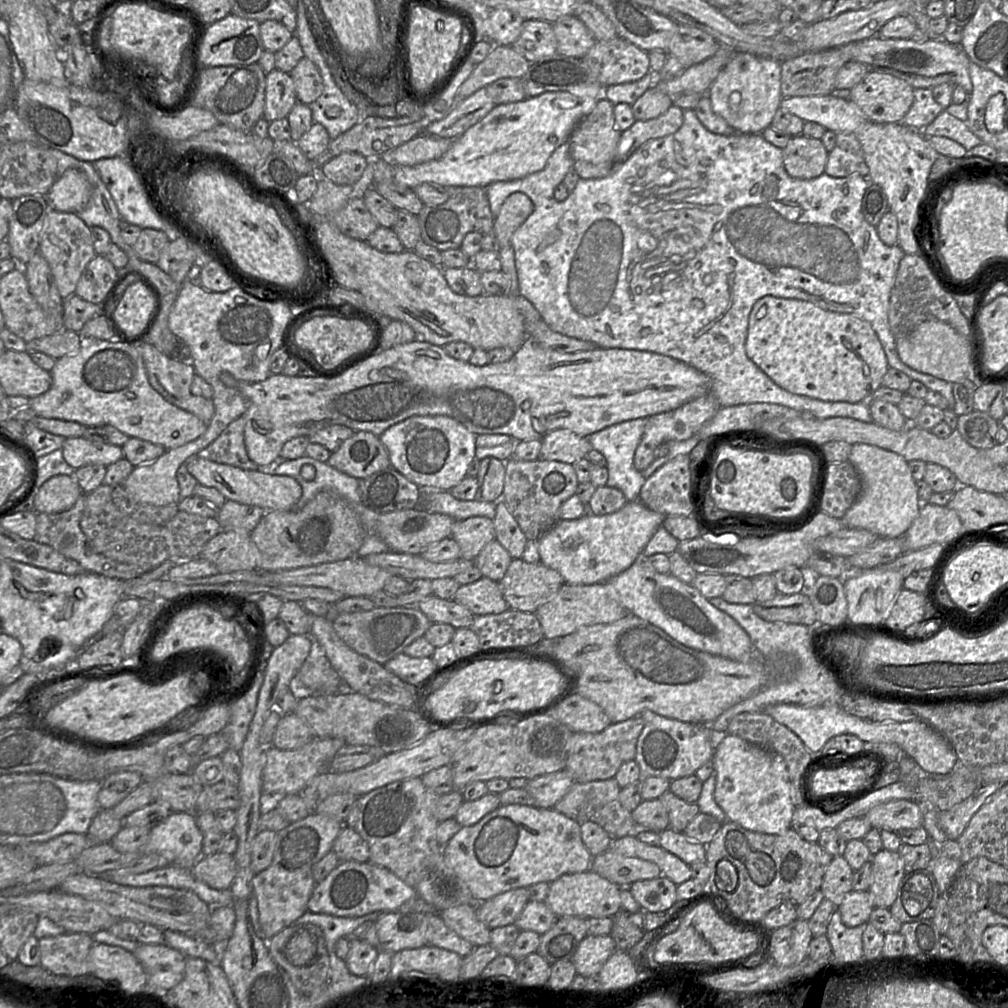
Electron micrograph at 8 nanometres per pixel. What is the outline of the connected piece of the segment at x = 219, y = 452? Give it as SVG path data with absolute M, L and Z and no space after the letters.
M244 416L236 418L211 444L201 450L198 456L243 470L258 470L259 466L249 458L246 451L244 427Z

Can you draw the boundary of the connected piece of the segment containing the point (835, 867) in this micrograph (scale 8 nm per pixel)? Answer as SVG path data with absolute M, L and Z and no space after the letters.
M833 856L828 865L820 890L825 899L838 907L847 893L852 891L853 870L843 856Z

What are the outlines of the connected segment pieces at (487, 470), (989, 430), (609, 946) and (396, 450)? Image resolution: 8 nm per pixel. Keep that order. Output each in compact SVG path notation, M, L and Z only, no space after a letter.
M485 457L479 462L476 499L496 503L502 499L505 479L505 462Z
M978 410L959 416L956 428L968 444L980 450L988 450L998 444L998 429L999 421Z
M588 934L579 944L572 962L577 975L589 978L598 975L616 951L616 945L610 935Z
M415 415L390 426L379 438L389 454L390 466L409 481L415 483L422 491L449 491L467 476L468 466L475 458L476 436L451 417L444 415Z

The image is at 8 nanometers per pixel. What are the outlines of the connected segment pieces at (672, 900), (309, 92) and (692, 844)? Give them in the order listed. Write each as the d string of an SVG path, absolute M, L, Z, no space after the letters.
M661 873L660 877L654 879L634 882L629 890L642 912L661 912L677 902L676 887Z
M306 56L290 71L297 100L310 105L323 92L323 80L318 67Z
M667 828L659 836L659 846L679 857L687 865L706 862L706 845L688 839L683 832Z

